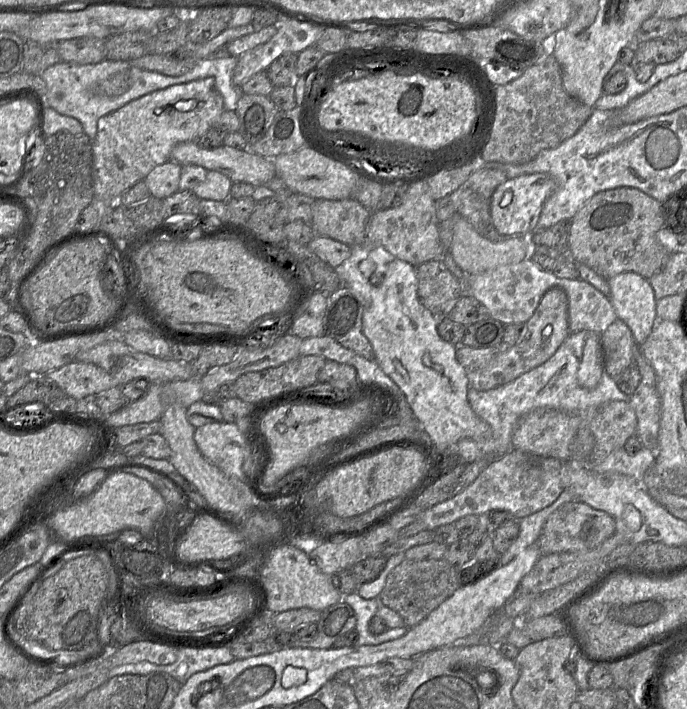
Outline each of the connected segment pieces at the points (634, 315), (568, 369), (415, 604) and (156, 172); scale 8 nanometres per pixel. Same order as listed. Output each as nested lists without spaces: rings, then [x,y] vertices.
[[[623,272],[609,278],[607,282],[610,287],[609,300],[614,307],[617,318],[629,327],[636,344],[641,345],[658,321],[656,299],[649,279],[635,272]]]
[[[571,332],[551,358],[508,384],[486,391],[468,388],[468,400],[472,409],[490,426],[490,435],[485,439],[472,439],[477,442],[484,457],[497,457],[493,452],[497,451],[500,455],[504,455],[515,449],[512,445],[512,435],[518,421],[536,408],[555,408],[578,414],[583,420],[583,426],[586,426],[600,406],[613,400],[629,401],[629,396],[618,388],[615,380],[605,371],[594,389],[580,386],[577,379],[580,360],[569,348],[569,343],[572,343]]]
[[[444,558],[439,560],[407,560],[396,566],[387,576],[380,594],[381,601],[400,614],[405,627],[419,624],[461,586],[459,570]]]
[[[167,161],[157,165],[144,178],[152,197],[164,199],[179,190],[179,181],[182,166]]]

